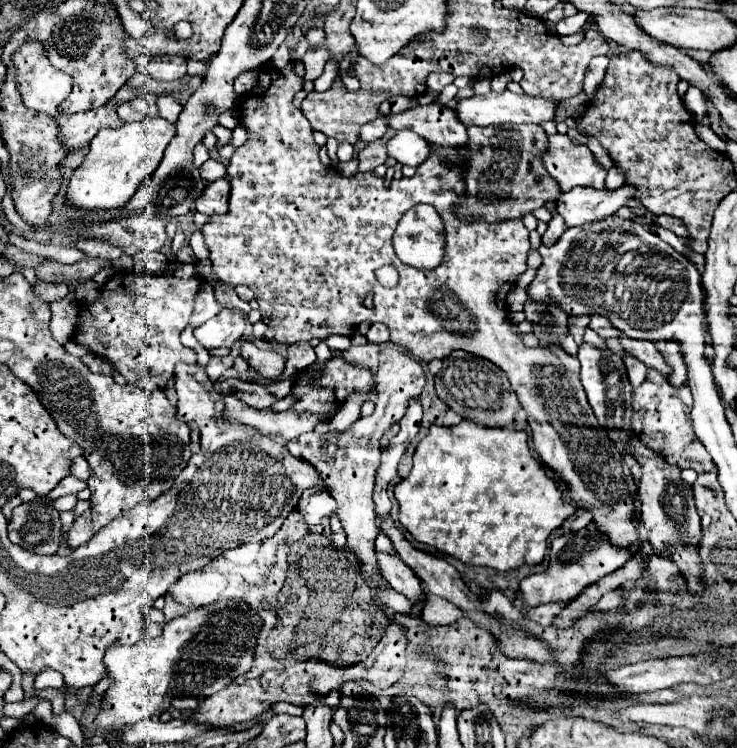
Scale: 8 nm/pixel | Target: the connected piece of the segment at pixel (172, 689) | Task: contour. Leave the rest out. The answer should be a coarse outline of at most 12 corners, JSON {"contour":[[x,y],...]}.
{"contour":[[242,600],[108,646],[96,726],[116,732],[208,698],[252,668],[262,618]]}

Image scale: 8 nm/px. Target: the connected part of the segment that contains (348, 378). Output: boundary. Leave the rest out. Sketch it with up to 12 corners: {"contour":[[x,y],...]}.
{"contour":[[342,352],[294,374],[292,408],[328,420],[334,400],[372,396],[370,368]]}

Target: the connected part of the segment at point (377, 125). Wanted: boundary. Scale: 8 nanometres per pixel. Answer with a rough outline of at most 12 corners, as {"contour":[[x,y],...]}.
{"contour":[[386,118],[360,128],[362,142],[374,142],[388,132]]}

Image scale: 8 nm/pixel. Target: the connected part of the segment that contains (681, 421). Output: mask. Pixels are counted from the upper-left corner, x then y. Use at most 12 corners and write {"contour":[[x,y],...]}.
{"contour":[[648,370],[632,430],[670,466],[714,462],[692,430],[692,394]]}

